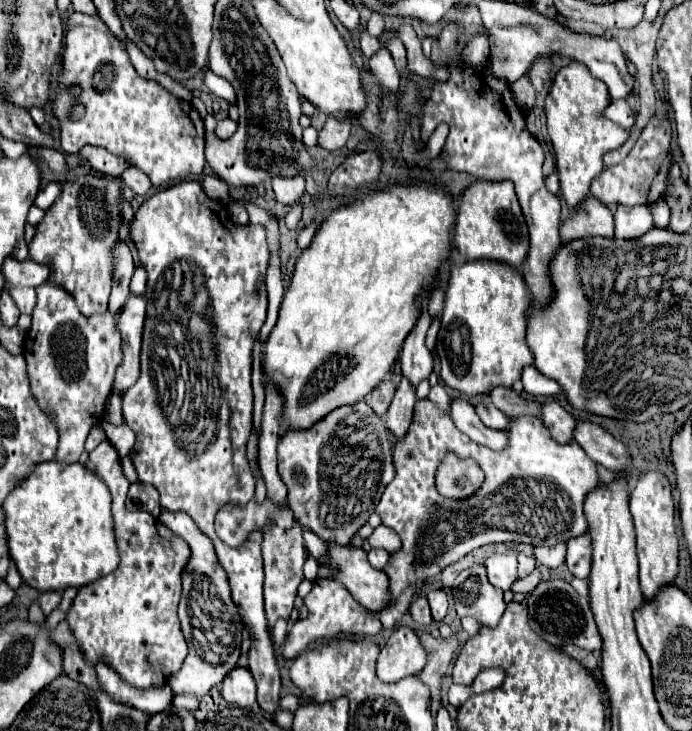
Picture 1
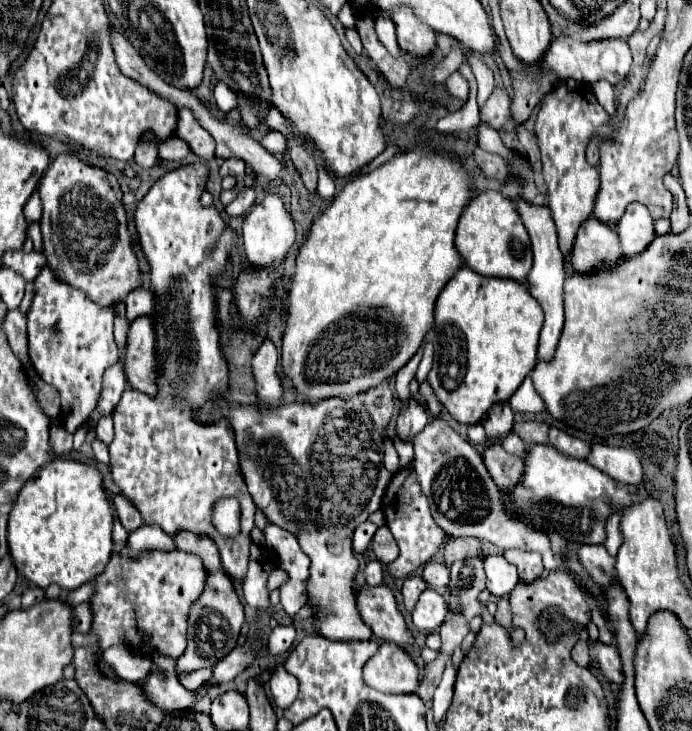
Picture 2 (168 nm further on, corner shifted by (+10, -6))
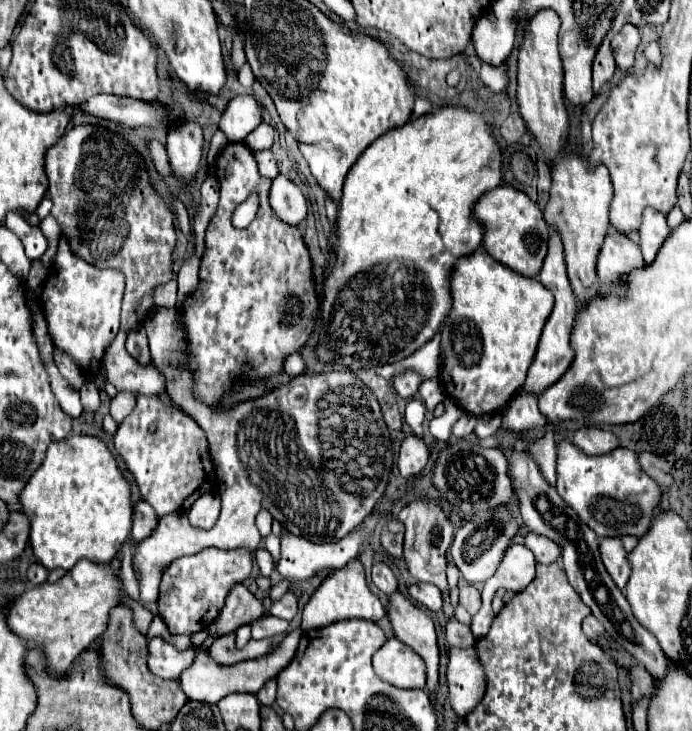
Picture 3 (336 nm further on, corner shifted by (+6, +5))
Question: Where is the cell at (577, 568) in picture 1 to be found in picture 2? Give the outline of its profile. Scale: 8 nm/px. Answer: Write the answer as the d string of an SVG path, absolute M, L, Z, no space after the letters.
M580 544L576 546L574 556L594 584L604 588L610 580L614 580L616 558L610 556L602 544Z

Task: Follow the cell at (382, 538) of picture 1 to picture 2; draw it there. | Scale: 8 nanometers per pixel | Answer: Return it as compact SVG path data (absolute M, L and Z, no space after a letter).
M380 526L374 534L374 540L372 540L372 550L376 554L376 558L382 562L382 564L390 564L392 560L396 560L398 556L398 546L396 546L396 540L394 536L390 534L390 530L386 526Z

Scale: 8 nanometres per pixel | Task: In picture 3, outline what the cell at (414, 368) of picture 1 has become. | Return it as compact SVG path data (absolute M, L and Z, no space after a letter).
M410 435L402 441L402 449L400 449L400 457L398 457L398 469L400 475L404 479L410 479L412 475L420 473L430 461L428 455L428 447L424 445L424 441L416 435Z

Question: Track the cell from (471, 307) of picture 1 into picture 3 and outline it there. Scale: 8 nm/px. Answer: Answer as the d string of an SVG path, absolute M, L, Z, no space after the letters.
M484 249L462 257L452 273L452 311L440 327L442 333L442 373L446 393L456 399L456 403L476 417L486 413L500 413L512 395L522 387L526 371L536 355L536 347L544 329L546 319L552 313L554 295L536 279L522 277L506 265L492 259Z

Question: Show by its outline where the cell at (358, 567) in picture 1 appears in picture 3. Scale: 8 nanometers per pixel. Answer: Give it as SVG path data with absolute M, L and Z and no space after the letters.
M396 591L390 597L388 617L392 621L396 637L424 659L426 673L428 673L426 689L432 695L436 695L440 649L438 649L434 621L424 611L420 611L416 605L412 605L410 599L406 599L400 591Z

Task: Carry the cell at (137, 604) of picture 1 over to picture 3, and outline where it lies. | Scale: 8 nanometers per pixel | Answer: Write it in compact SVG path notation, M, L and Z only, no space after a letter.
M208 547L196 555L176 559L162 575L158 611L170 633L192 635L212 625L222 611L226 595L236 583L250 577L252 553L248 549Z

